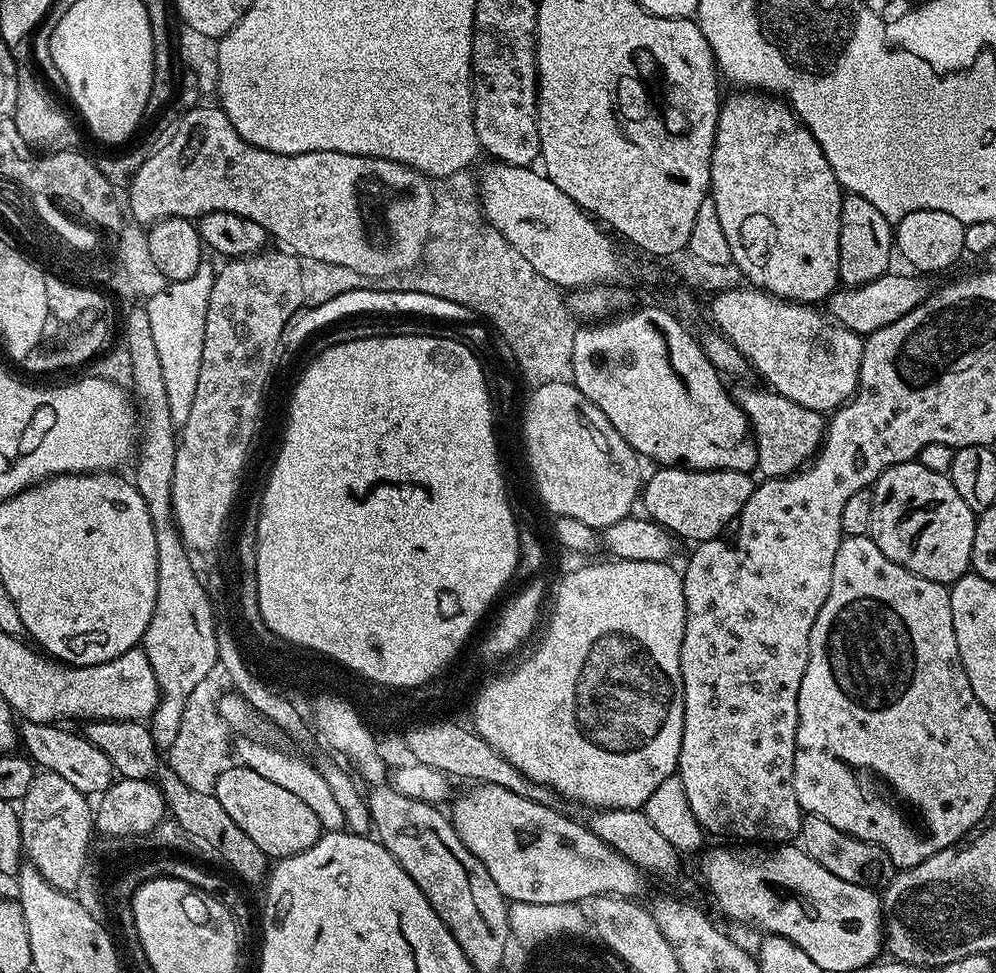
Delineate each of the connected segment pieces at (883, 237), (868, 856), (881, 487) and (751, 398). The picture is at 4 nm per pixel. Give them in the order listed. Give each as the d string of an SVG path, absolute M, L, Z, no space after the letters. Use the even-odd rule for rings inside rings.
M845 195L840 215L840 233L838 234L838 274L840 284L857 288L871 280L877 280L889 271L888 263L894 260L894 224L874 210L866 198Z
M808 814L801 819L798 847L810 858L814 858L818 866L826 866L830 874L858 886L880 890L890 883L894 875L892 860L888 857L887 850L871 840L861 840L859 835L845 830L839 823L824 820L820 816Z
M916 460L890 466L876 479L872 493L871 537L890 562L930 582L950 586L969 571L976 513L962 502L945 474L934 474Z
M740 388L734 392L734 399L746 414L748 424L752 427L752 436L756 439L756 468L764 471L763 475L768 478L787 478L793 472L799 472L815 456L824 442L826 420L821 413L798 406L798 402L790 402L790 398L782 394L760 388Z

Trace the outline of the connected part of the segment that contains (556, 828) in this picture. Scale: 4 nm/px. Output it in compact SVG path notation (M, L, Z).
M477 783L469 788L472 788L469 792L462 793L460 797L457 795L451 801L450 819L458 838L462 838L470 854L474 854L478 862L490 870L490 878L494 878L494 886L498 886L505 900L518 903L580 904L594 896L639 897L641 870L610 845L604 844L603 839L592 833L584 822L571 820L556 808L540 805L502 786Z

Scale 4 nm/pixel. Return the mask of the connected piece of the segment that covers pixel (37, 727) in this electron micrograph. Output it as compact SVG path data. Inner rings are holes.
M23 719L18 726L18 738L32 762L43 771L58 774L76 790L87 796L98 796L110 788L114 782L115 768L98 746L81 733L68 732L67 727L58 724L34 723Z

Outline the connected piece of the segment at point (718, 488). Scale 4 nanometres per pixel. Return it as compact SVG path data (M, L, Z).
M660 466L655 471L642 484L642 504L644 500L647 519L667 528L673 537L680 539L681 536L691 542L717 539L723 533L720 531L739 517L754 487L749 473L734 470L697 472L695 468Z

